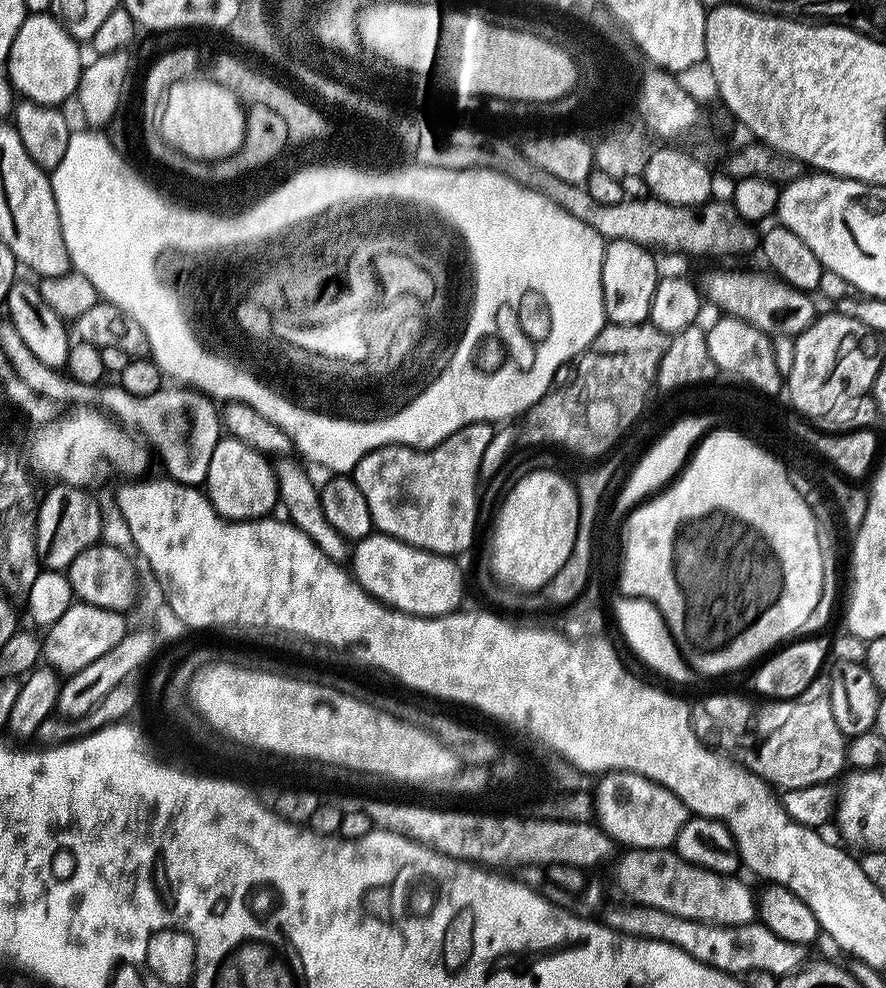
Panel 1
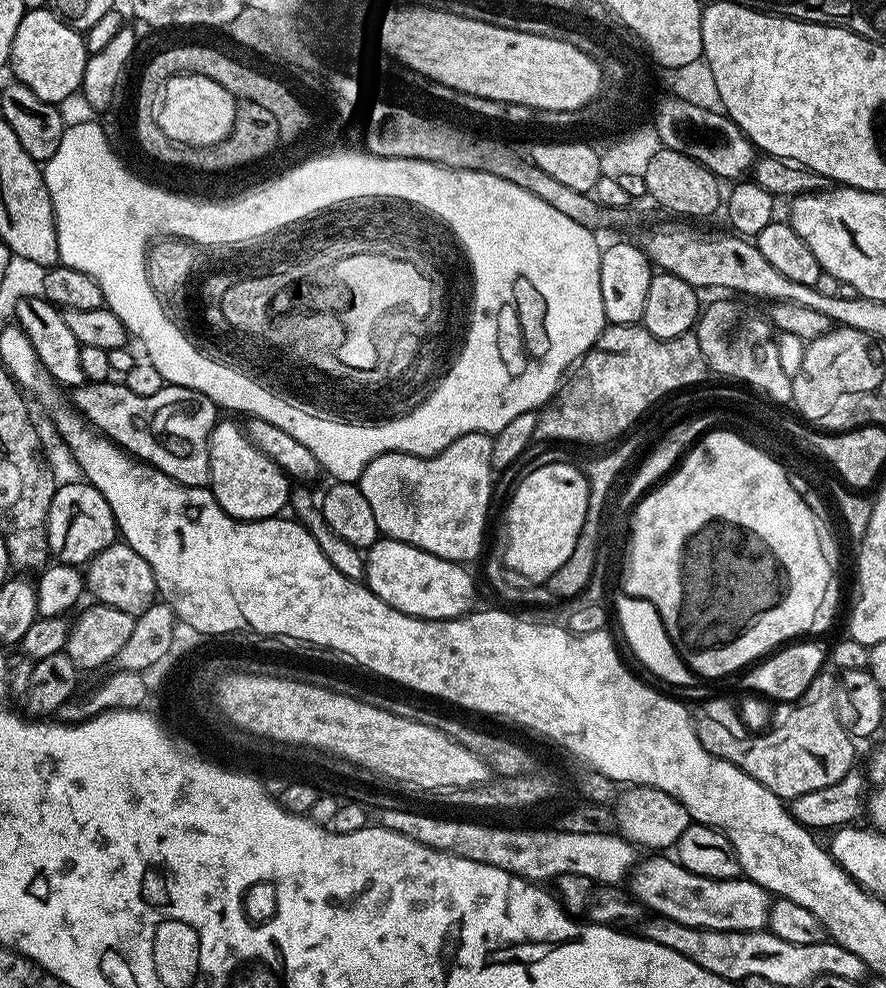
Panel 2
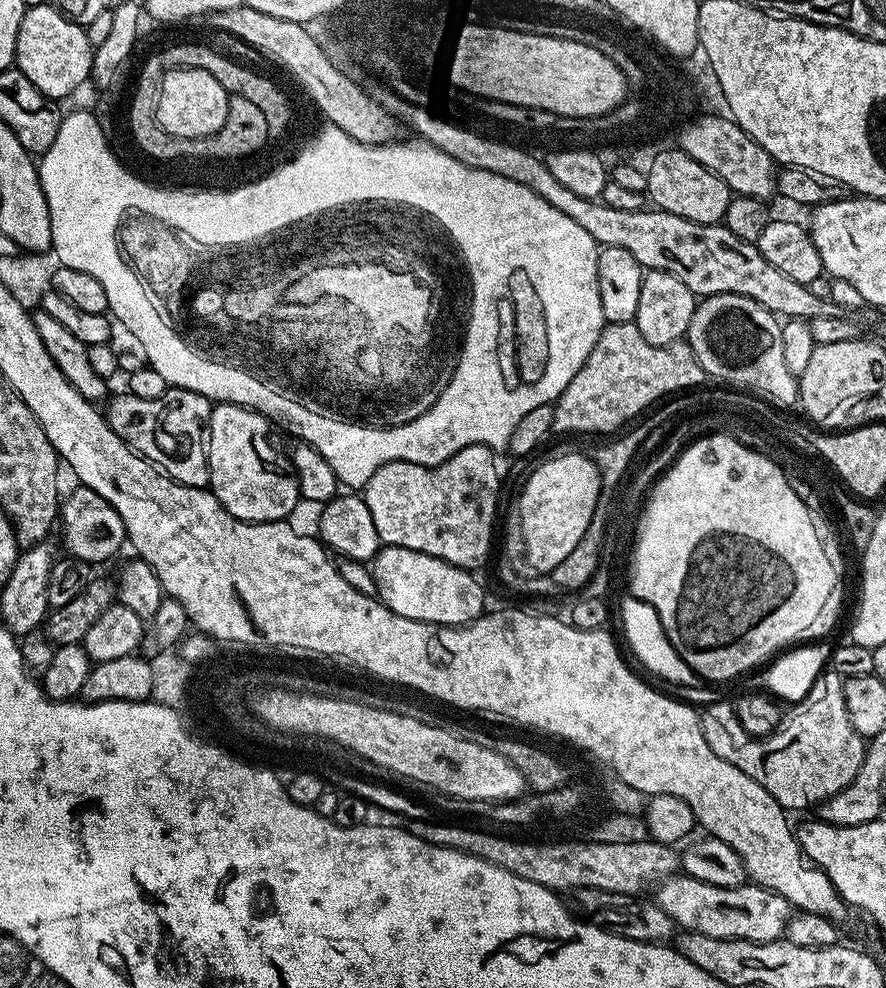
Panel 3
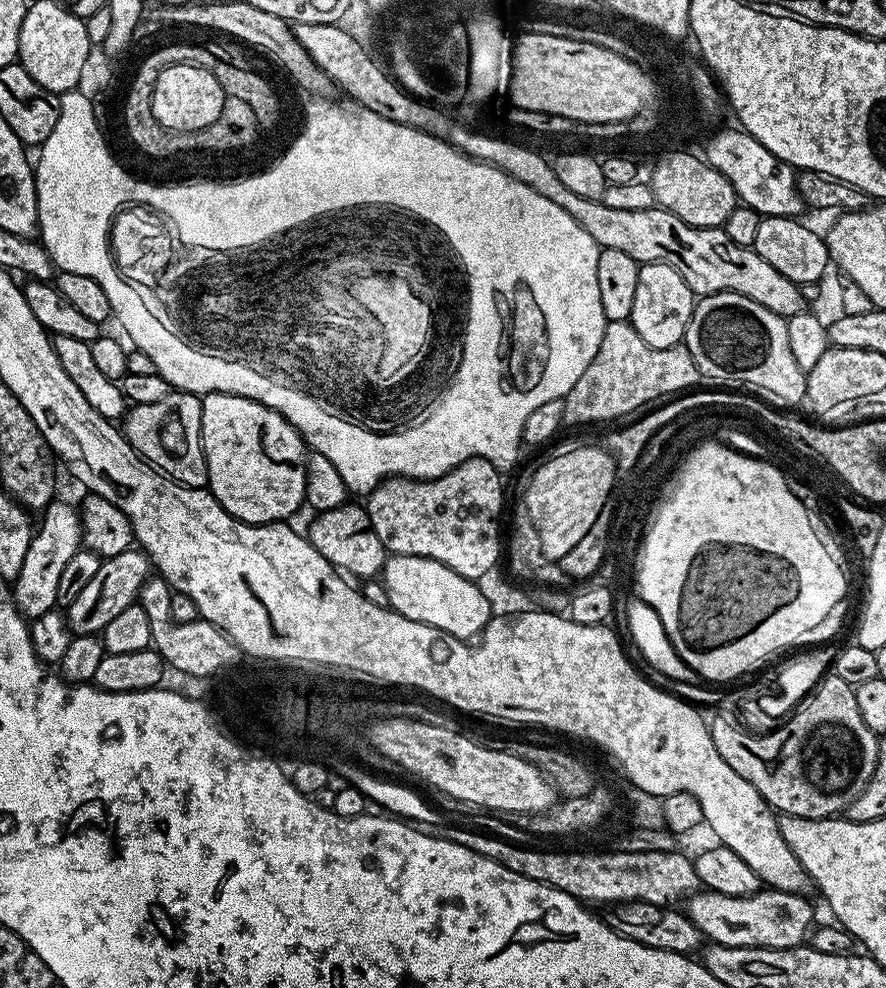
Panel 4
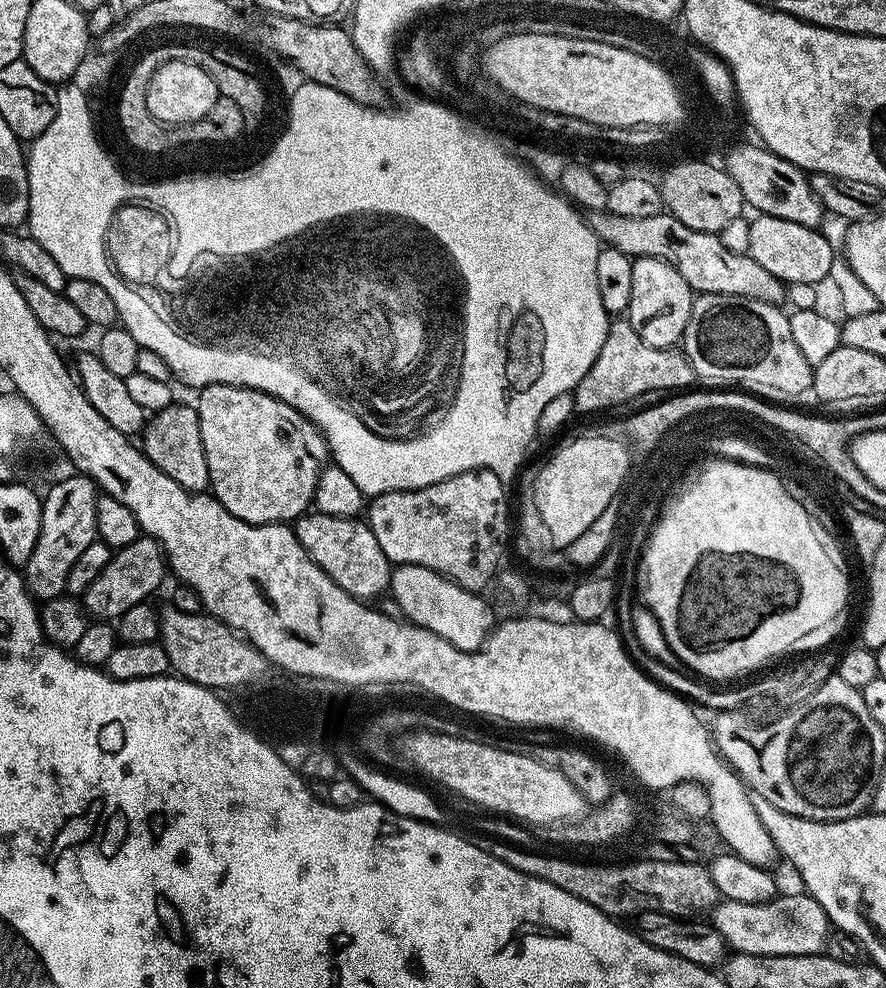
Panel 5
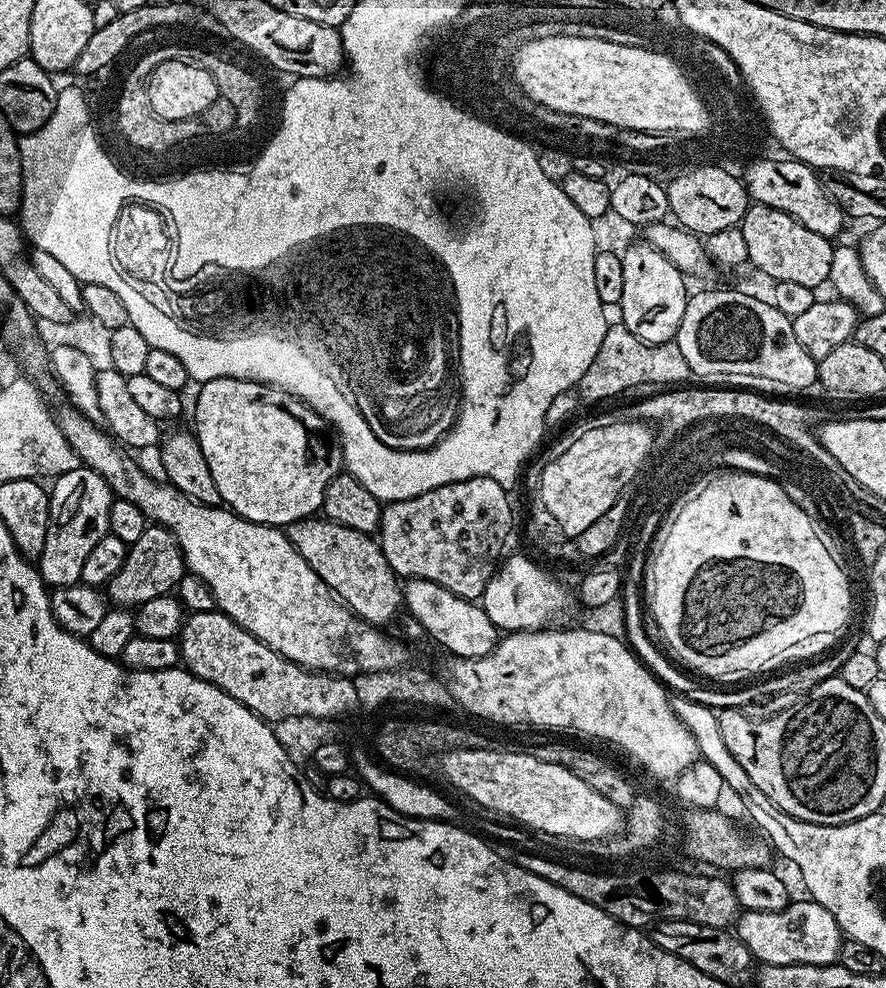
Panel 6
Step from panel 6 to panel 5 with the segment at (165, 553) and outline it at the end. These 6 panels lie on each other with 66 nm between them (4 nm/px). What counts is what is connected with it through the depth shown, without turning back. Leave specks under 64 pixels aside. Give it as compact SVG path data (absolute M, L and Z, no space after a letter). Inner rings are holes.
M142 534L124 548L115 549L102 574L90 582L82 597L85 613L96 622L119 621L126 610L130 610L130 606L138 606L153 599L151 596L159 590L164 580L164 572L166 576L164 551L159 542Z

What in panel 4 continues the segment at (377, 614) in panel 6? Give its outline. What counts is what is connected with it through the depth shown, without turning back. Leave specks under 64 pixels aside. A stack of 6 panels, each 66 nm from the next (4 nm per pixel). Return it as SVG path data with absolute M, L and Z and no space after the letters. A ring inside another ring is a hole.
M346 502L334 510L315 513L311 518L312 525L306 529L308 541L341 573L349 577L360 576L359 578L376 578L381 575L386 549L374 534L374 526L370 526L367 507L360 508L353 502ZM349 572L349 573L348 573ZM352 575L352 576L351 576Z

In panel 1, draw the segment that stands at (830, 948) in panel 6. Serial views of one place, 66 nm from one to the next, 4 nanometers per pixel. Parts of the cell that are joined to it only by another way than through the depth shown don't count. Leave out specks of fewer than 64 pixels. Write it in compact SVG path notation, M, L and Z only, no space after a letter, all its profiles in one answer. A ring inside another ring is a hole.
M634 848L615 857L616 884L633 904L670 910L682 918L701 920L707 924L742 926L758 916L758 900L735 875L711 872L683 860L675 850L667 848Z

